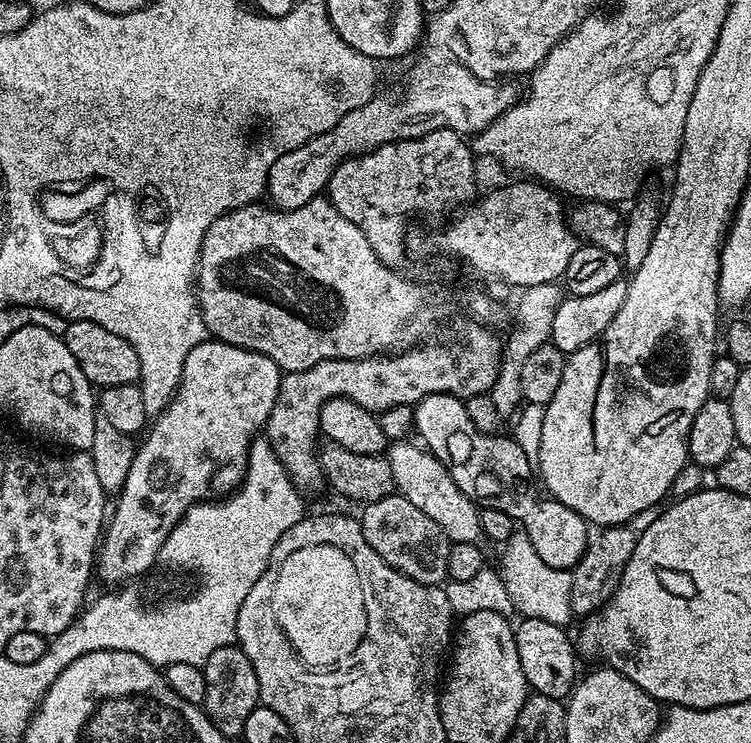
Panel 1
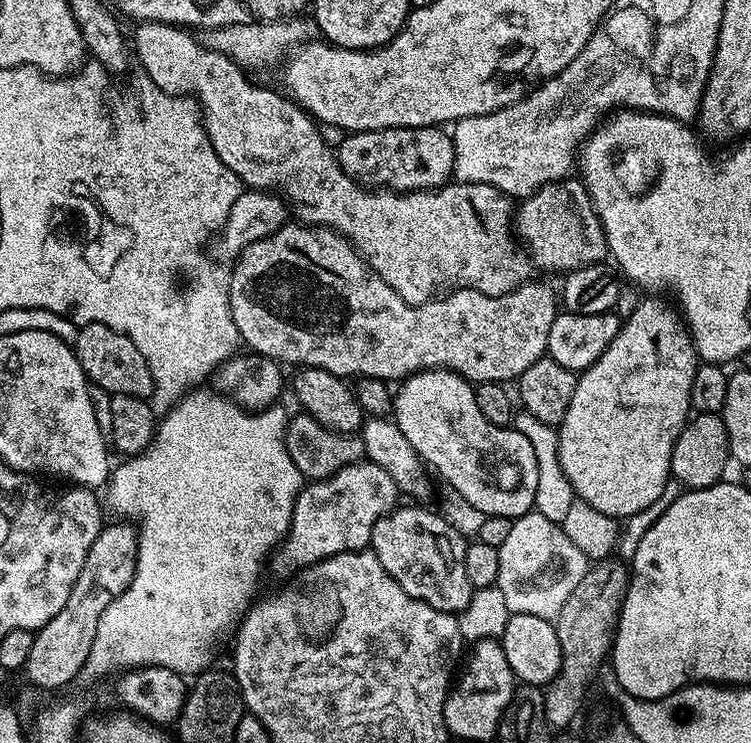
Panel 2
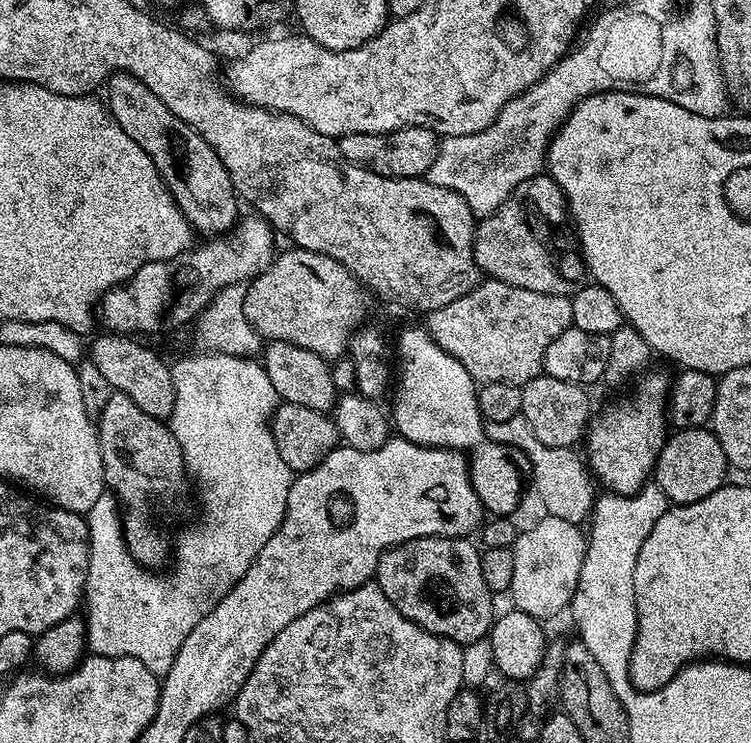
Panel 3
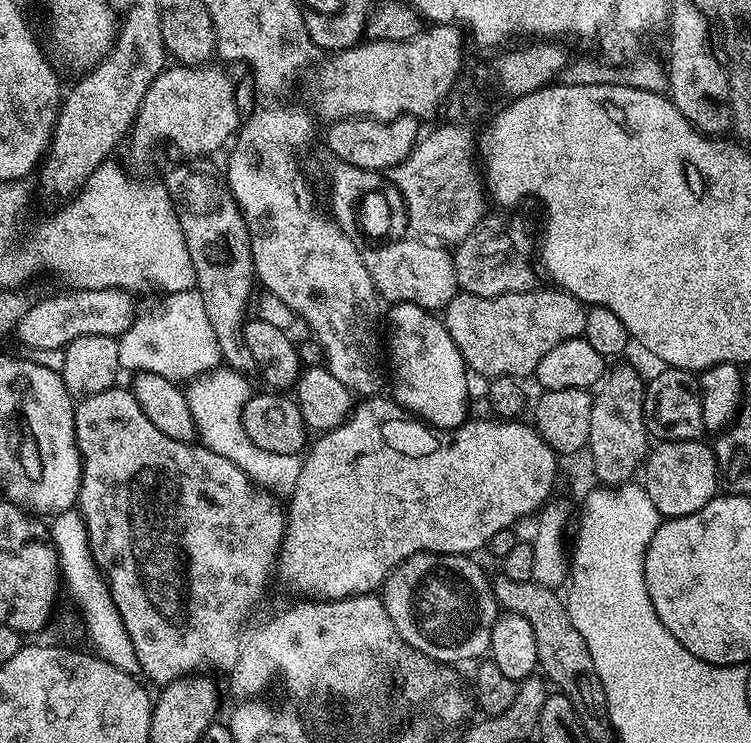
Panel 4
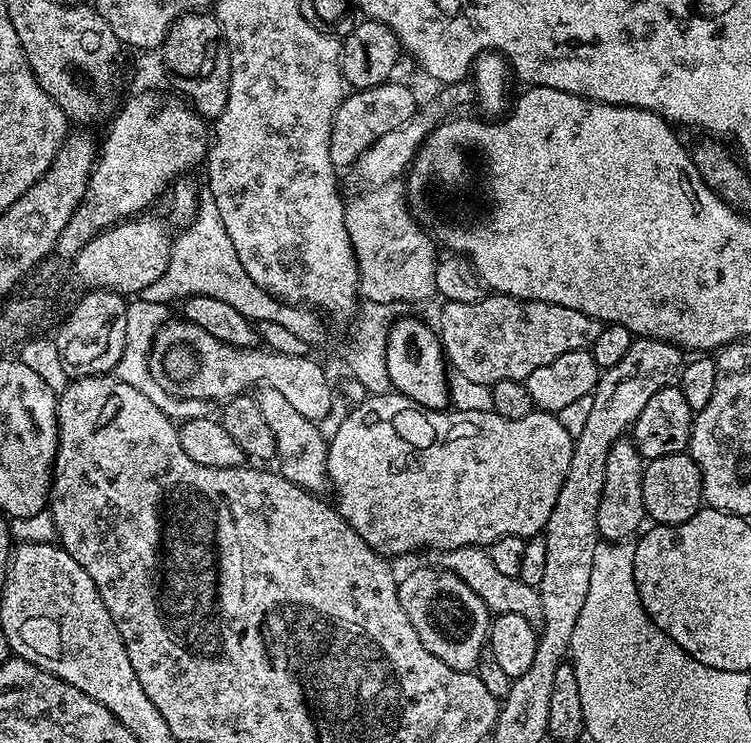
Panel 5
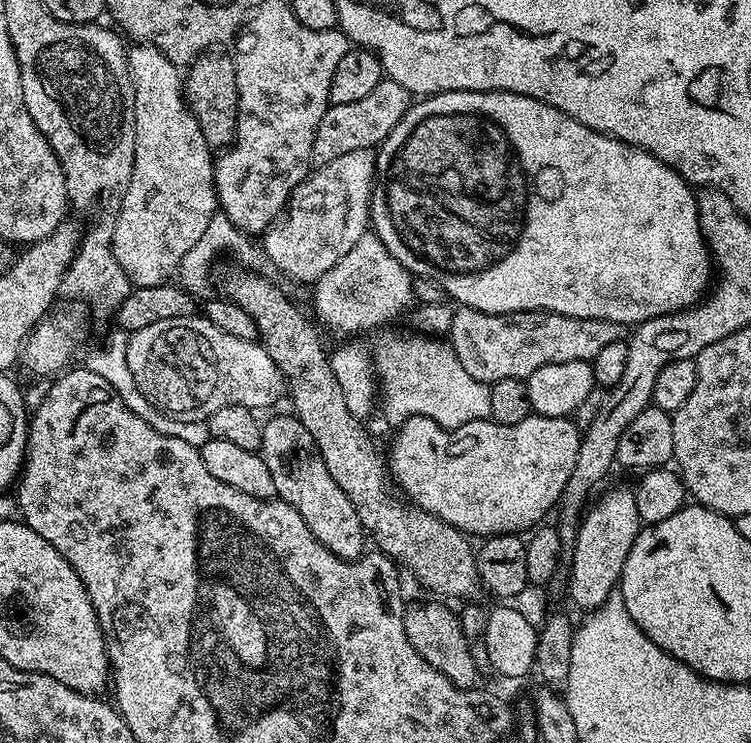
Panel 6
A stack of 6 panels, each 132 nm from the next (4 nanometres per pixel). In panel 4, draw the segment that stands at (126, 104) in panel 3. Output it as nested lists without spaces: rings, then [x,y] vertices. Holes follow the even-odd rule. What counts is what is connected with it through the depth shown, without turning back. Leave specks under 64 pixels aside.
[[[180,163],[184,164],[170,169],[162,183],[168,190],[168,197],[176,205],[176,215],[180,218],[182,234],[196,274],[195,289],[200,292],[203,305],[206,306],[223,363],[249,380],[257,379],[260,371],[244,338],[244,312],[252,300],[252,284],[257,283],[246,218],[221,177],[219,180],[214,173],[204,168],[191,168],[188,165],[191,163]]]

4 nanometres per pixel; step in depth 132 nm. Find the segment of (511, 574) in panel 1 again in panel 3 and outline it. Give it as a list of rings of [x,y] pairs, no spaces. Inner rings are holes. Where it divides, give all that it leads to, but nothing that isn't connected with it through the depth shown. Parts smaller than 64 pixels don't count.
[[[541,515],[537,524],[521,531],[511,550],[514,554],[514,582],[510,589],[511,607],[544,622],[547,616],[569,607],[575,596],[582,570],[586,536],[581,525],[562,522],[562,518]]]

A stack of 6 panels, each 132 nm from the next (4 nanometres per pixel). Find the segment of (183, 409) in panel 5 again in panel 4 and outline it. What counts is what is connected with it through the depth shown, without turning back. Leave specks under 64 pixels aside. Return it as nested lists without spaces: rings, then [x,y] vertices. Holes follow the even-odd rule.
[[[196,289],[167,293],[157,305],[137,311],[133,324],[118,338],[119,364],[123,371],[160,374],[179,384],[190,382],[222,362],[220,346]]]

